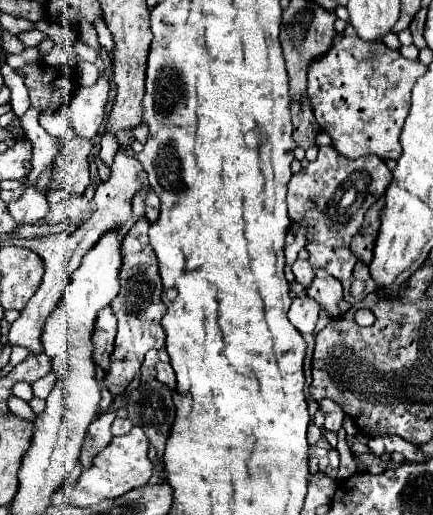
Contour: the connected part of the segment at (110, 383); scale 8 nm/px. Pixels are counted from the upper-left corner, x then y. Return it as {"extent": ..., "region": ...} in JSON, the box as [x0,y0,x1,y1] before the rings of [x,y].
{"extent":[105,221,167,395],"region":[[[137,221],[123,239],[123,269],[121,269],[121,293],[111,301],[113,311],[119,319],[119,329],[115,337],[115,349],[111,353],[111,367],[105,373],[105,387],[113,395],[125,393],[127,385],[139,375],[139,367],[145,359],[145,353],[149,349],[163,349],[165,347],[165,329],[161,325],[163,315],[167,313],[165,303],[161,301],[161,277],[157,267],[157,257],[151,249],[149,237],[147,237],[149,225],[145,221]]]}

